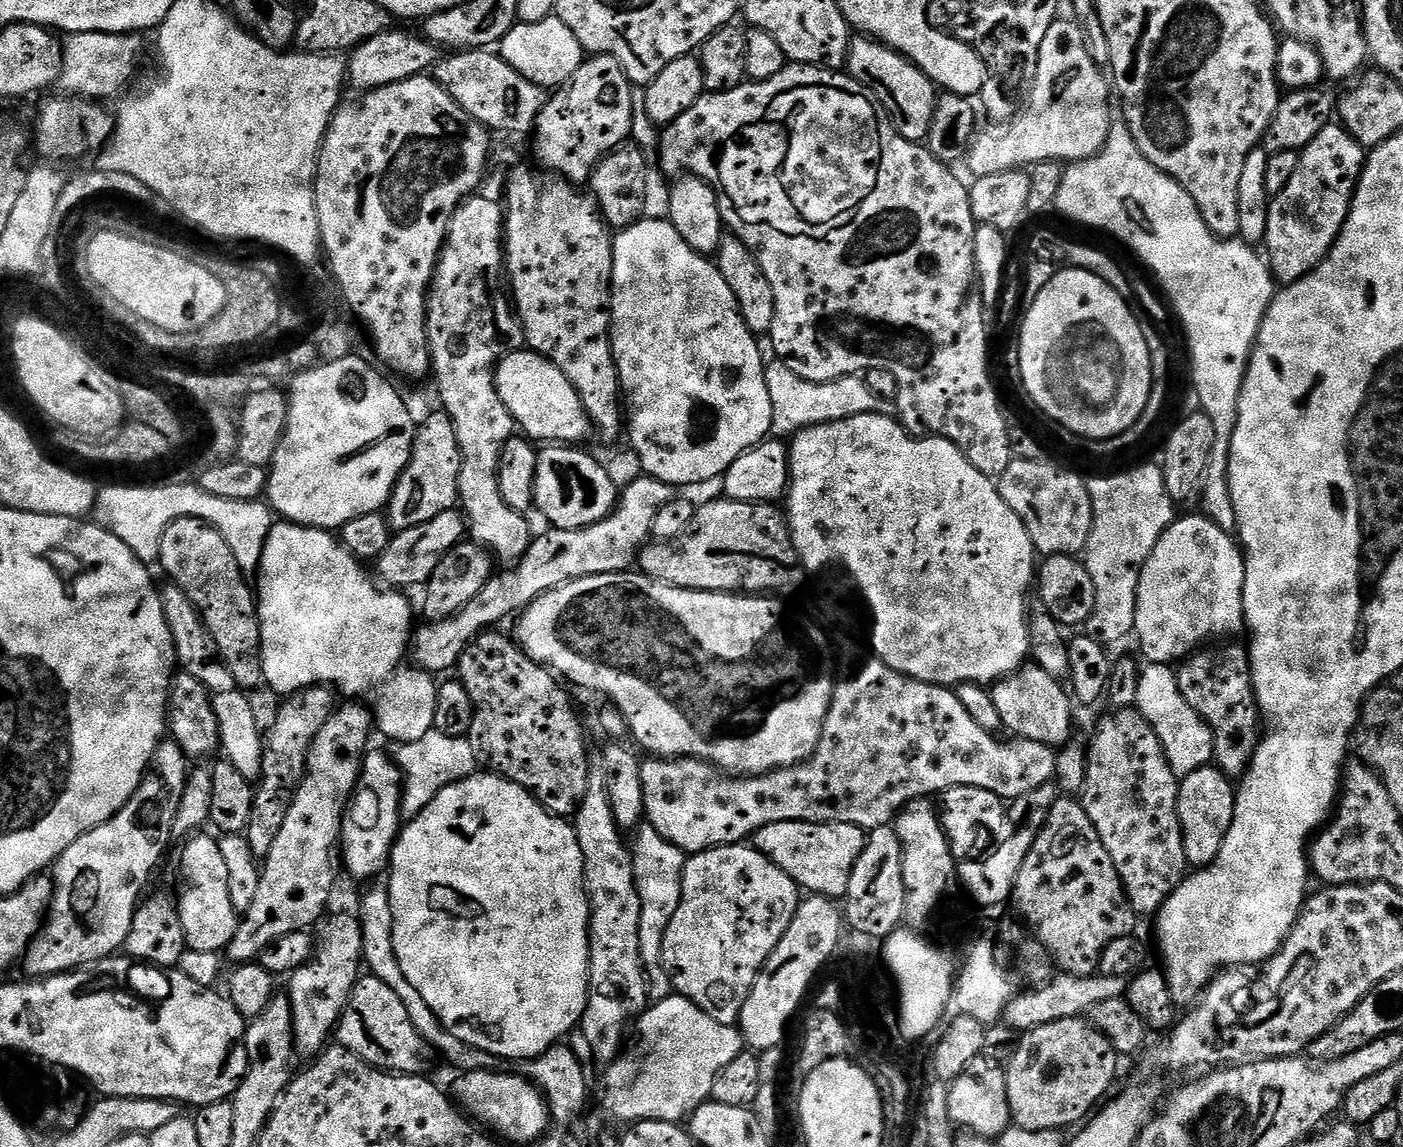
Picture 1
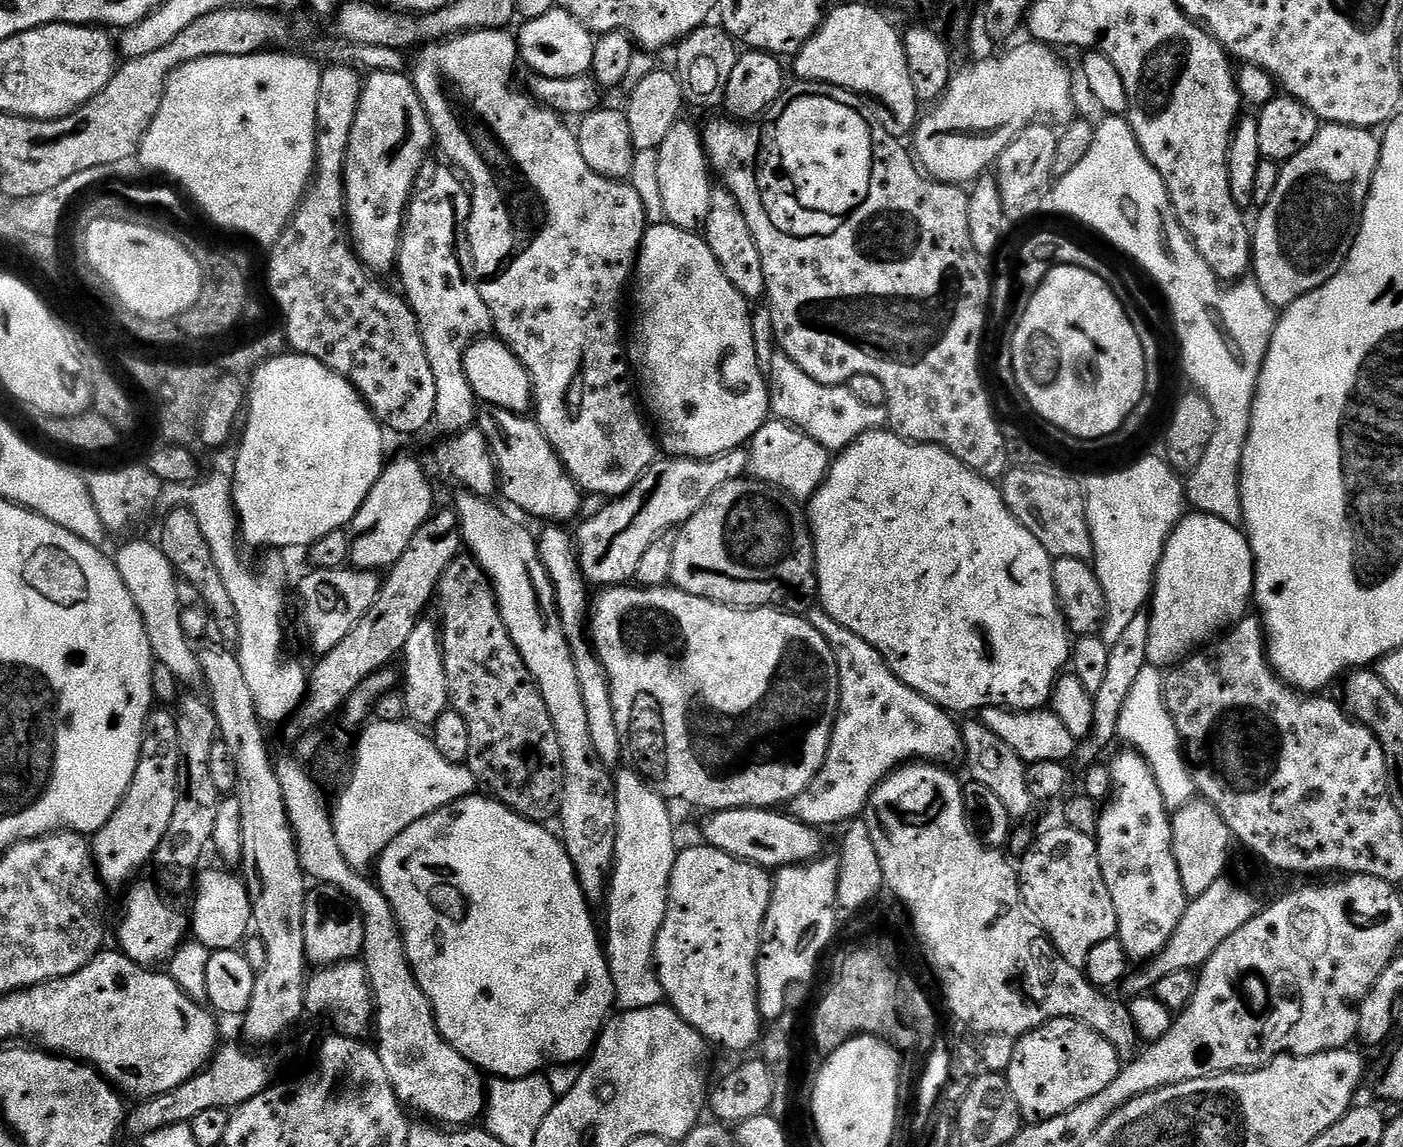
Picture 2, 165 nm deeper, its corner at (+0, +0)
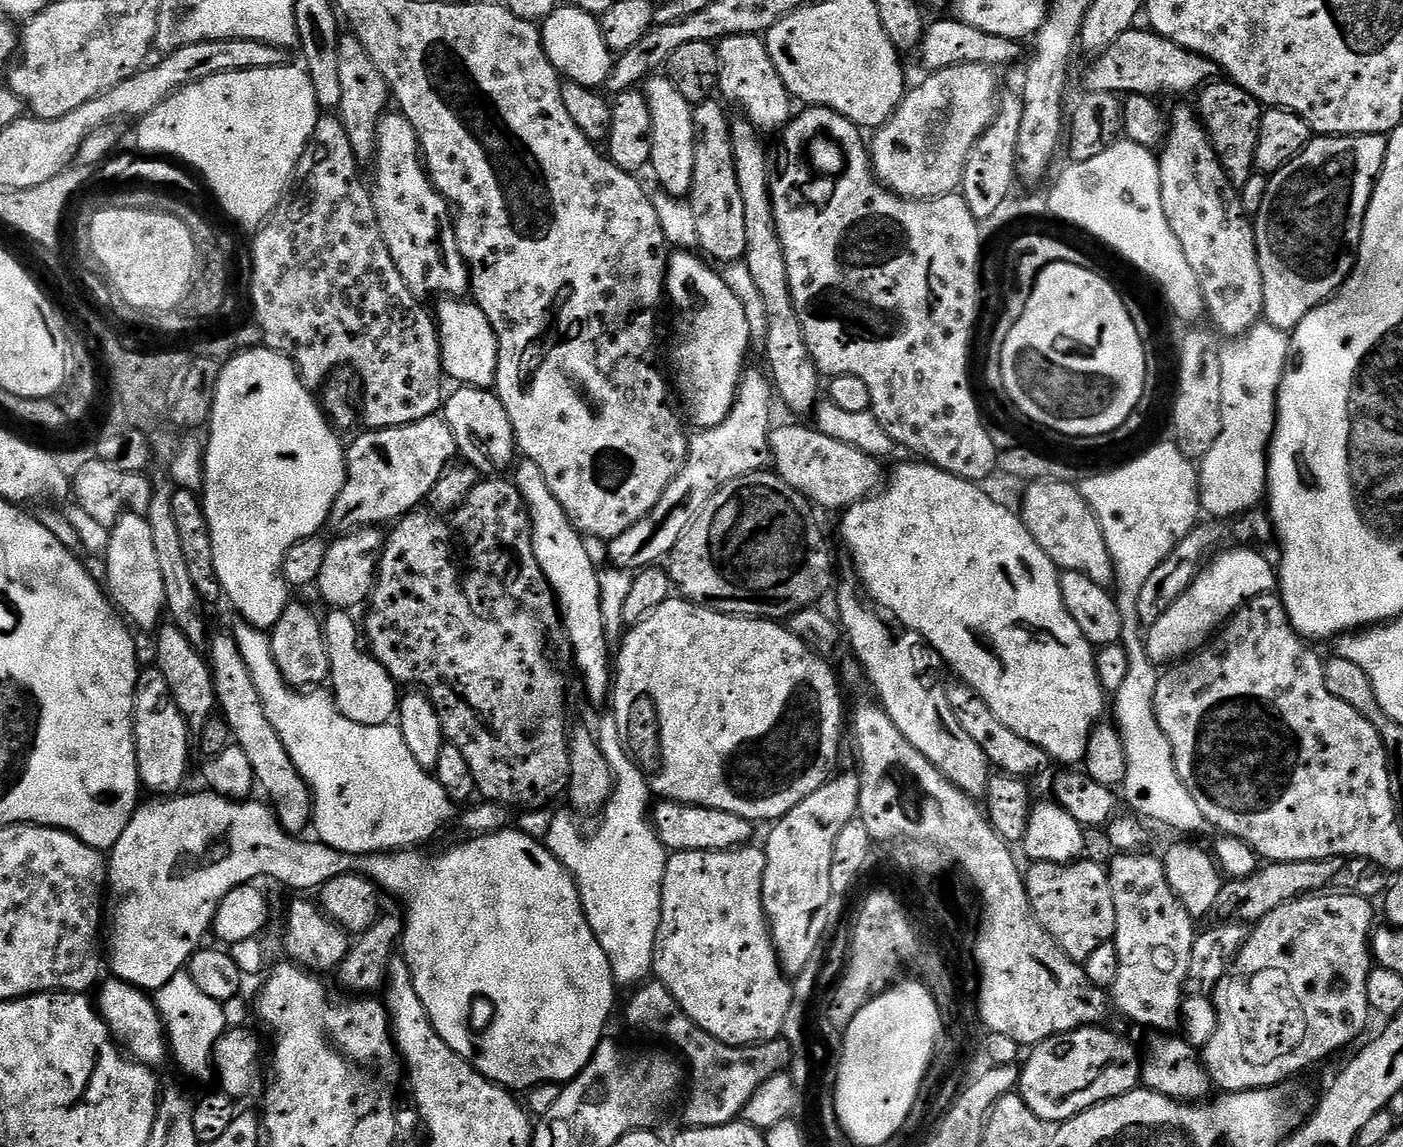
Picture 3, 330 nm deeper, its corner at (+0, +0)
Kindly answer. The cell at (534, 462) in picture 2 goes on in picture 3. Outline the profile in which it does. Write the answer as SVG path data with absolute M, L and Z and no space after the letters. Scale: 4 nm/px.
M460 386L455 390L457 392L447 393L442 404L442 415L454 434L457 453L471 464L477 473L485 477L492 478L497 474L507 473L504 471L513 467L518 449L512 423L506 414L506 406L502 406L495 391L487 388Z

